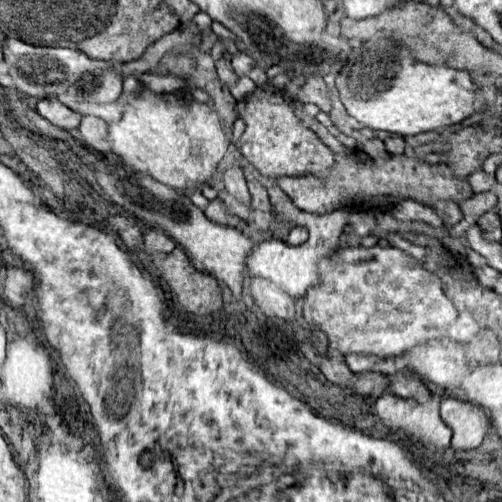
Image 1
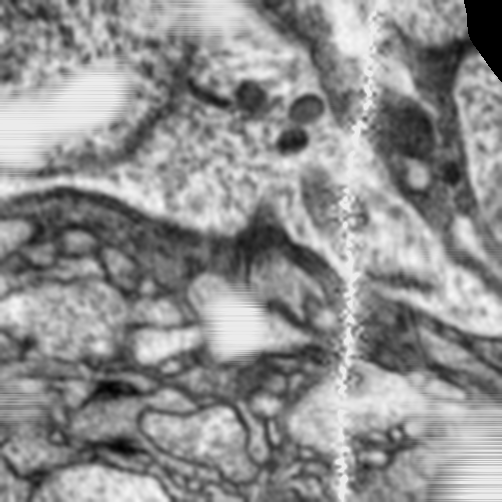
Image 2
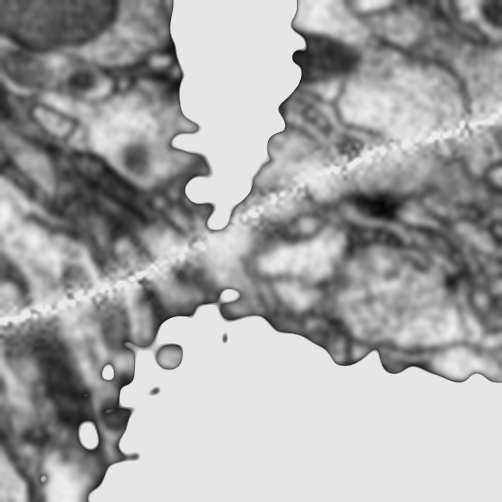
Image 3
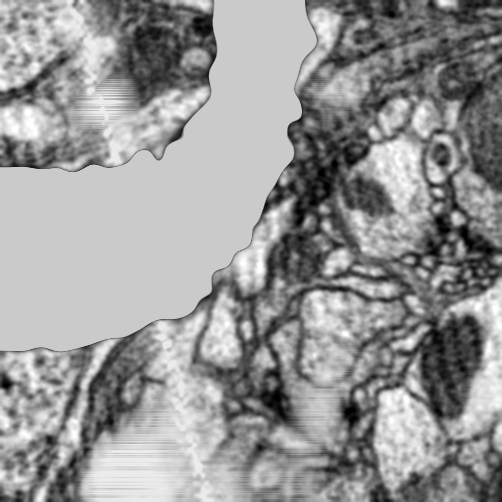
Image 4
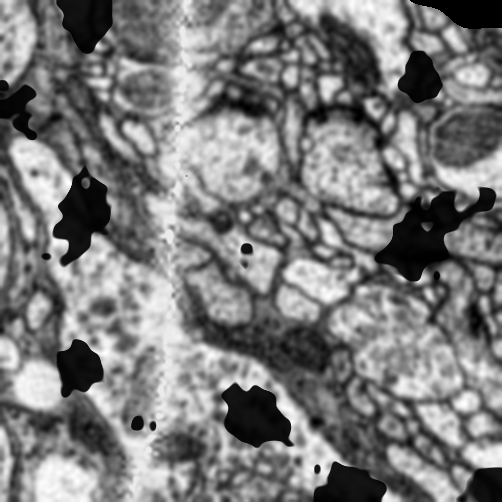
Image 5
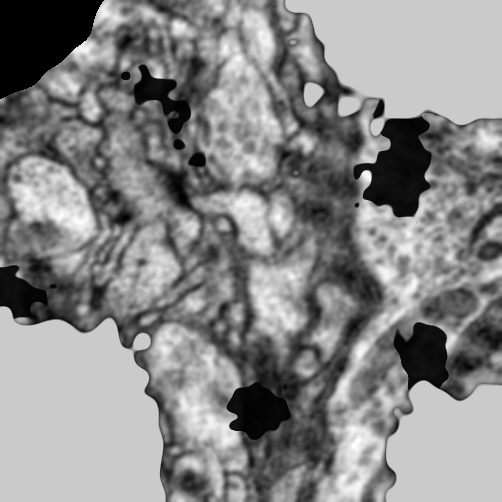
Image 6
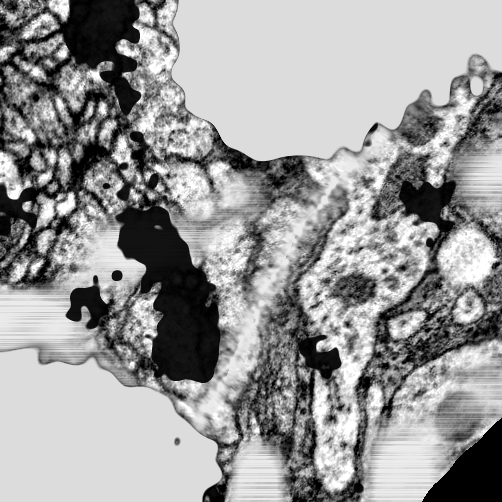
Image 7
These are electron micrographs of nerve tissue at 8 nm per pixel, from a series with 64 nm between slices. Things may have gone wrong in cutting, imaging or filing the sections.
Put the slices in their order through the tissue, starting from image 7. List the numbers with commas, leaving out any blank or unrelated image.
7, 5, 1, 6, 3, 2, 4

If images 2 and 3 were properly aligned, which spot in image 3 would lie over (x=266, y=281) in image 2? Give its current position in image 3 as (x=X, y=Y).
(x=186, y=287)

